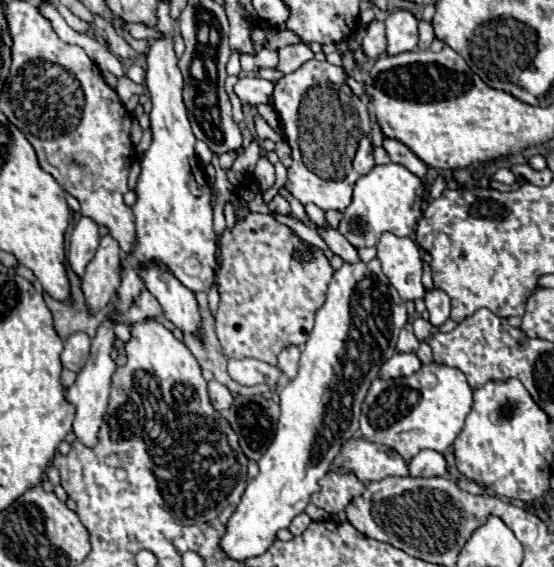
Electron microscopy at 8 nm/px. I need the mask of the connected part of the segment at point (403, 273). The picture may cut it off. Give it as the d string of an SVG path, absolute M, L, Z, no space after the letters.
M384 234L378 242L378 260L390 284L398 290L402 300L424 298L422 286L422 258L420 248L410 238Z

